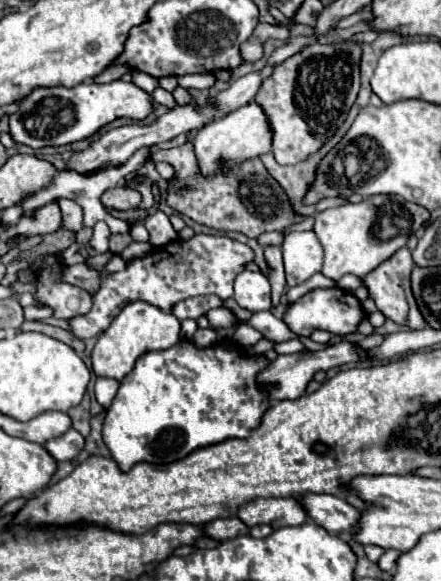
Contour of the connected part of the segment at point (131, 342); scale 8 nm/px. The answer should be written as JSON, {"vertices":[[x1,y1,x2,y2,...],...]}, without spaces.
{"vertices":[[131,302,121,310,121,314,111,322,111,326,99,334,97,344,91,352,93,372,99,378,123,380,143,352,163,350,179,342,179,330,181,324,171,312,163,312,147,302]]}

